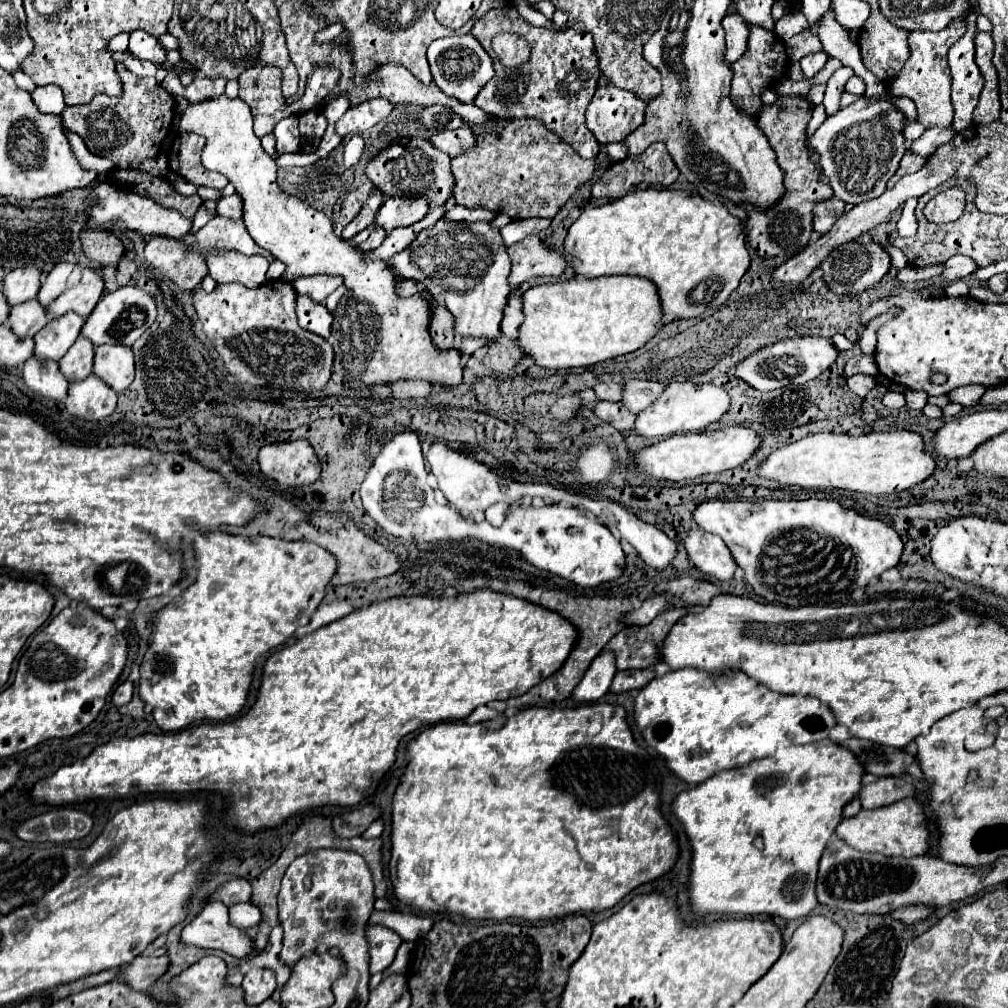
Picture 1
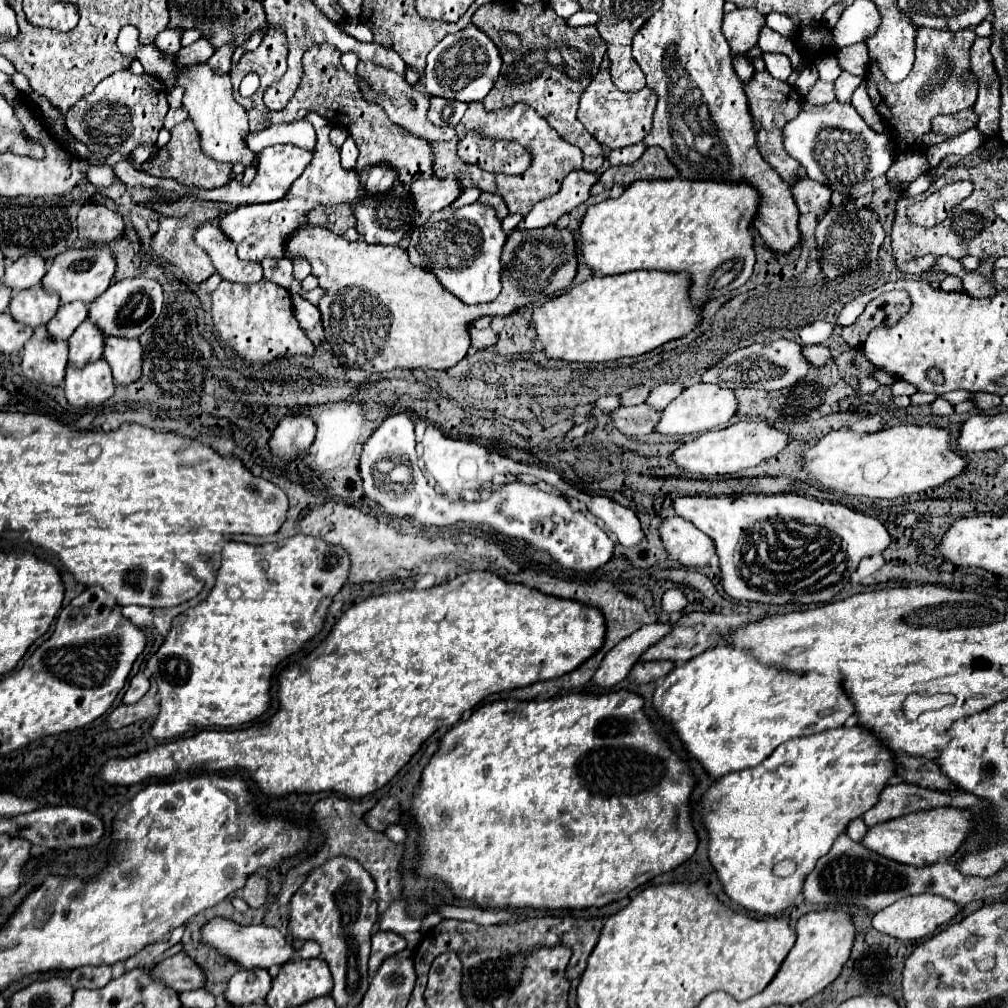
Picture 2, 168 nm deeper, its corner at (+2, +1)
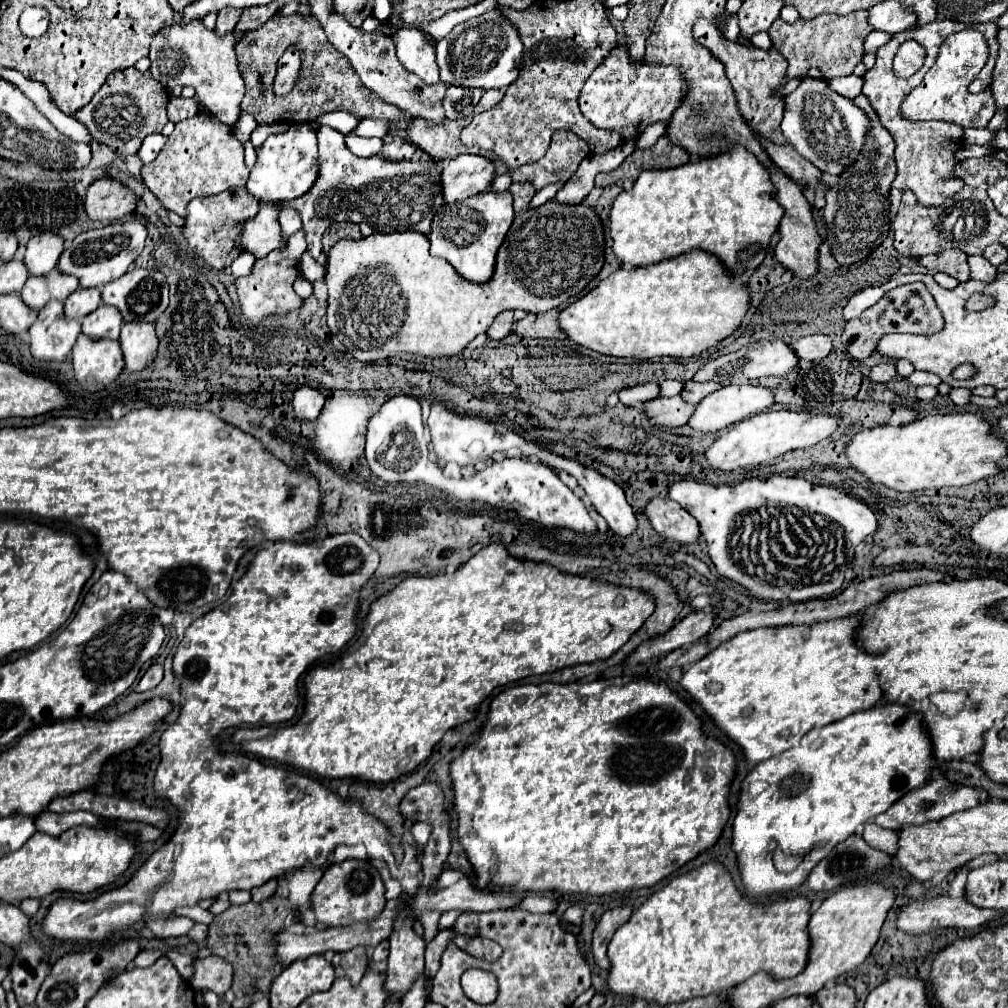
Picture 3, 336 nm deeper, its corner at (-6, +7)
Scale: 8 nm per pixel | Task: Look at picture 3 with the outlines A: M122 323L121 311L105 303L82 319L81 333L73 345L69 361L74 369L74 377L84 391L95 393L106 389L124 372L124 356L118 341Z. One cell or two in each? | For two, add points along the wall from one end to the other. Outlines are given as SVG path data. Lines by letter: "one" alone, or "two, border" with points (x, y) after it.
A: two, border (81, 333), (95, 338), (117, 340)

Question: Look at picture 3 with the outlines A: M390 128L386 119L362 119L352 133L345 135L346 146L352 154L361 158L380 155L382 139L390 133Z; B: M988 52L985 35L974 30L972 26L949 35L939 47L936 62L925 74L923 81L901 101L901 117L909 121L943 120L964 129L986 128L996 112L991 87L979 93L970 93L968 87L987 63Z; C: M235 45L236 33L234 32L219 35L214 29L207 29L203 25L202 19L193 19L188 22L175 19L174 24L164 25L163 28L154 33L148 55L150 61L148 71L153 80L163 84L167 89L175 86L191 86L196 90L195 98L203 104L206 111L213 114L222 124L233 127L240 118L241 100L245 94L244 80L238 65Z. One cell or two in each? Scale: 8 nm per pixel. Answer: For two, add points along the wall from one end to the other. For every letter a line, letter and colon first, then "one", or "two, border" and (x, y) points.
A: two, border (351, 133), (362, 136), (377, 136), (381, 139)
B: one
C: one

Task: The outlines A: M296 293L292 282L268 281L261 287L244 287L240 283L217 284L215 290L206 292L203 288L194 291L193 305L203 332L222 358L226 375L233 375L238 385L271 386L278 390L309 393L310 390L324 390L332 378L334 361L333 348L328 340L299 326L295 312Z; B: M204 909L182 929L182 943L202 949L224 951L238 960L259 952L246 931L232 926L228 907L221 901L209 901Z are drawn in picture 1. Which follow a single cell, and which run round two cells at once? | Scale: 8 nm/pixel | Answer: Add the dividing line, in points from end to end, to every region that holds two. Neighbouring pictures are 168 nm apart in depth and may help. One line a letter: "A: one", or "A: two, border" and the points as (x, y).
A: one
B: one

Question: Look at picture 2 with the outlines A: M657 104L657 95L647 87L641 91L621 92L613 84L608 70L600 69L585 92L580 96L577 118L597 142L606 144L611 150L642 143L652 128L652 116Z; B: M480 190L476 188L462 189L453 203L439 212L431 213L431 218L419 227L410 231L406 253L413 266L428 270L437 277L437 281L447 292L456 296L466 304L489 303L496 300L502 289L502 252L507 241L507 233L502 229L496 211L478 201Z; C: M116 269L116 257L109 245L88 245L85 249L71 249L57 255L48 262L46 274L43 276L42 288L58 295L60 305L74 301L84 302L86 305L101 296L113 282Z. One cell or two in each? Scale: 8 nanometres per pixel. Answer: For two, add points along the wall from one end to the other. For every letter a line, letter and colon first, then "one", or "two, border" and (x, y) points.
A: one
B: two, border (477, 201), (462, 205), (454, 210), (448, 208)
C: one

